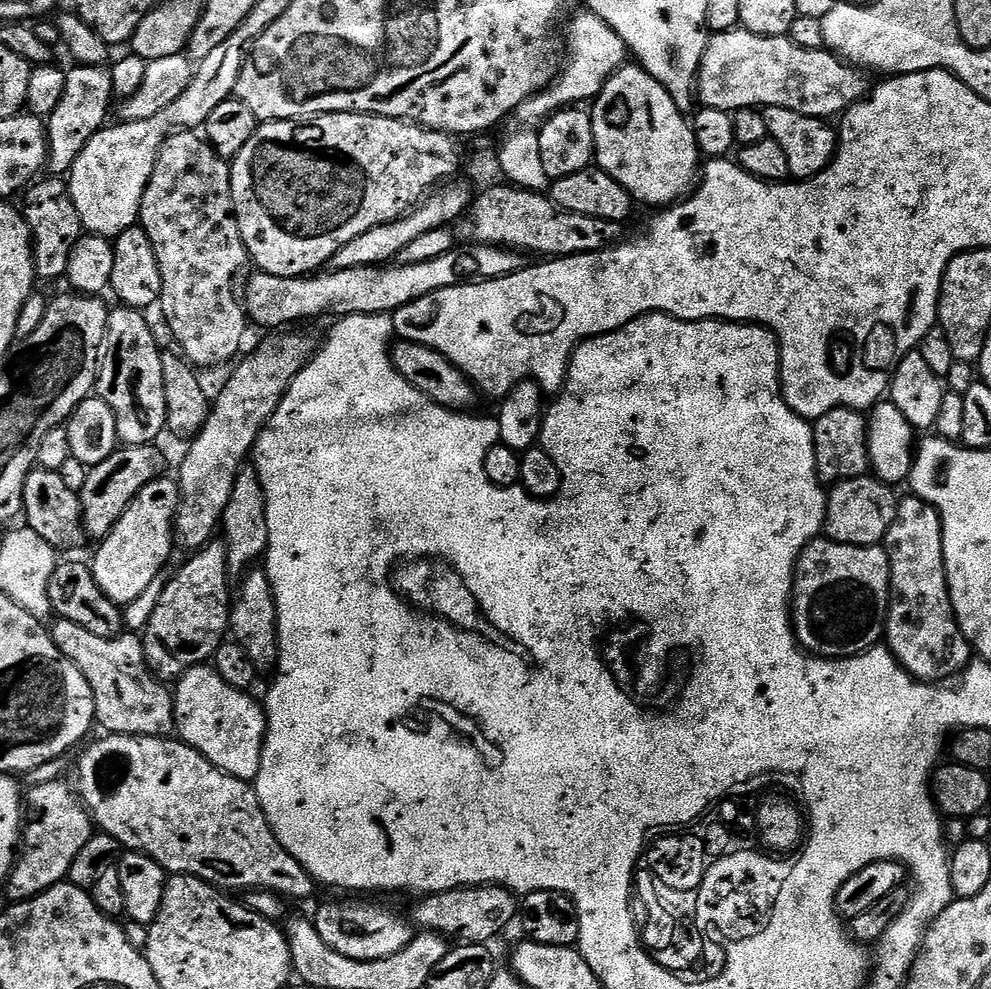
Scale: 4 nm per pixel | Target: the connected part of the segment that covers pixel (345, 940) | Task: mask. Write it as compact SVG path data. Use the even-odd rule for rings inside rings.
M367 899L336 900L333 904L324 904L314 915L314 923L320 929L322 942L338 954L355 960L377 960L386 958L402 950L412 940L414 928L407 919L403 920L396 912L383 908L380 904L367 904Z

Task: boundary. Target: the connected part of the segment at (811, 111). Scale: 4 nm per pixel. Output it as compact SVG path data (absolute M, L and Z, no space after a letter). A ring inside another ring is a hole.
M737 26L731 32L717 32L709 39L696 75L696 96L705 108L733 114L743 108L785 108L807 116L833 118L846 113L852 105L864 99L870 88L864 76L861 69L845 62L835 52L824 48L802 50L802 46L787 36L759 36Z

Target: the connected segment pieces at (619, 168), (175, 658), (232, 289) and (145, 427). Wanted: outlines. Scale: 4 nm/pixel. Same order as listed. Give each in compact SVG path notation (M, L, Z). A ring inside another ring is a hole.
M625 63L606 82L590 113L595 163L619 182L633 201L671 206L693 191L702 168L702 157L689 117L645 68Z
M213 538L189 556L192 557L173 574L172 581L165 583L158 606L142 633L148 664L165 682L175 681L191 668L211 661L230 632L227 543Z
M192 130L173 132L164 139L154 174L142 194L138 224L150 238L150 246L154 246L154 258L158 258L158 270L162 274L159 311L164 311L164 320L173 338L180 343L179 351L184 359L200 370L227 360L235 361L241 355L244 331L250 328L236 279L244 267L249 267L250 261L232 205L231 163L223 160L203 135Z
M116 306L109 311L106 326L103 353L96 378L95 395L100 397L114 412L117 419L119 443L156 444L160 435L165 435L168 419L166 418L166 390L162 387L162 348L156 345L156 336L148 325L148 320L139 308Z

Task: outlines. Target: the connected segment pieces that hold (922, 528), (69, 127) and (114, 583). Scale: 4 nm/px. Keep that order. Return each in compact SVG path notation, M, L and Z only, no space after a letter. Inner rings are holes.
M905 496L905 500L903 497L897 503L896 517L882 541L890 558L892 575L886 647L914 679L926 684L948 682L959 677L972 663L974 653L954 614L944 569L942 522L938 510L920 496Z
M76 64L65 71L66 90L62 90L62 102L46 118L48 137L48 161L46 168L53 177L60 178L71 172L78 154L109 123L108 107L114 103L112 74L99 64Z
M175 479L152 480L126 506L126 510L108 535L99 541L96 553L90 559L94 582L115 604L127 606L150 586L150 582L161 579L160 571L168 560L168 551L174 545L174 525L180 501L180 486Z

